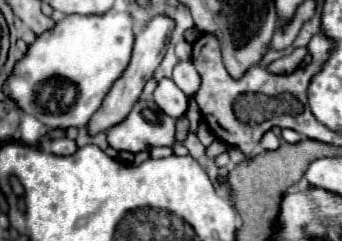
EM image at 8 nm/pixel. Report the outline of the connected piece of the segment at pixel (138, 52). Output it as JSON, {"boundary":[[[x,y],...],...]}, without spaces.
{"boundary":[[[155,17],[149,21],[149,25],[145,29],[141,29],[141,33],[135,37],[135,47],[133,47],[133,57],[131,57],[131,63],[125,71],[125,75],[113,85],[113,89],[109,91],[109,95],[103,99],[103,105],[95,111],[95,115],[89,119],[87,123],[87,131],[89,135],[97,135],[97,133],[103,133],[107,129],[111,129],[113,125],[121,123],[129,111],[133,109],[135,101],[141,97],[141,91],[145,87],[145,83],[153,77],[157,65],[161,63],[161,59],[165,57],[165,49],[167,49],[167,41],[169,41],[169,35],[173,31],[173,21],[169,17]]]}

